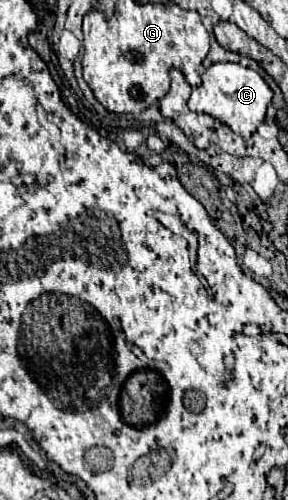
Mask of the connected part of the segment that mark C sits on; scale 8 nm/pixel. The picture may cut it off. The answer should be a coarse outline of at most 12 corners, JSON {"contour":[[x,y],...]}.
{"contour":[[214,63],[188,107],[248,139],[272,89],[240,63]]}

